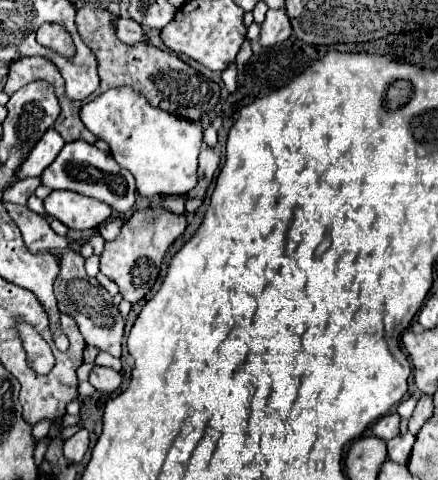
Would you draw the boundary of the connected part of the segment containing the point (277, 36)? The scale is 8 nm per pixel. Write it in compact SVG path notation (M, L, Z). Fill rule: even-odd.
M284 8L268 10L266 20L262 22L262 32L258 42L262 46L274 46L276 42L284 42L292 34L292 26Z

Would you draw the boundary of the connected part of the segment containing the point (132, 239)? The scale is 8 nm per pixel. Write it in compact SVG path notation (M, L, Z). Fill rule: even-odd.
M140 208L126 220L118 238L104 244L104 252L100 254L100 272L118 284L120 296L126 302L136 304L154 286L160 274L160 264L162 264L166 250L184 230L186 230L184 214L176 214L166 208L164 210L162 208L156 208L156 210Z

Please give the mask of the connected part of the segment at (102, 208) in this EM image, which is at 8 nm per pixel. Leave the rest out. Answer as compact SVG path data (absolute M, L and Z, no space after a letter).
M52 190L48 194L48 198L44 200L44 208L46 208L46 212L52 218L60 220L62 224L66 224L72 230L92 230L92 228L98 228L100 224L104 224L112 216L112 208L106 202L100 202L96 198L86 198L86 196L78 194L78 192L70 192L70 190Z

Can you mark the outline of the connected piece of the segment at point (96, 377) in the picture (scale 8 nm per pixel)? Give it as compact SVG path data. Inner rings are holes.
M94 366L94 370L90 372L90 384L92 384L96 390L104 392L104 394L112 394L112 392L116 392L116 390L120 388L122 376L120 376L116 370L112 370L112 368Z

